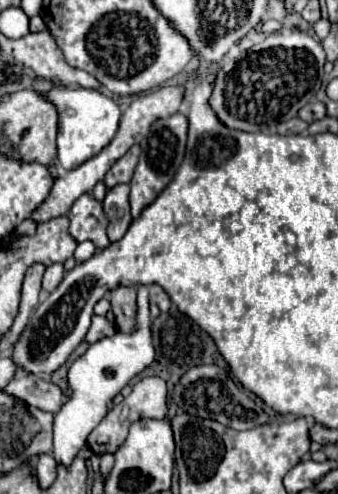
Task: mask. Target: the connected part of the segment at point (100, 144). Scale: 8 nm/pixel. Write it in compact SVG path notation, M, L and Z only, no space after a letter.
M54 83L48 91L44 91L44 97L58 111L58 161L66 171L82 165L114 139L120 125L122 109L112 97L102 93L100 89L64 87L60 83Z

